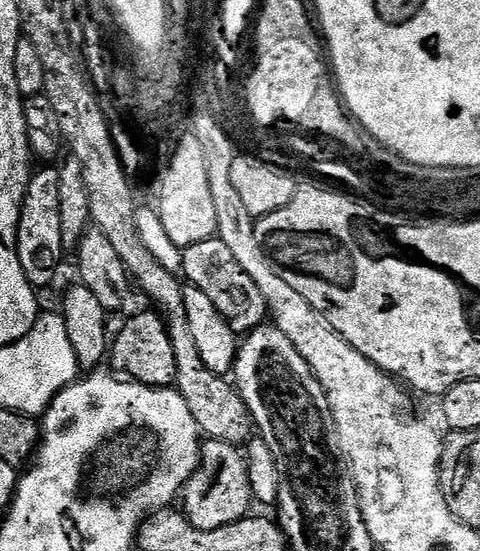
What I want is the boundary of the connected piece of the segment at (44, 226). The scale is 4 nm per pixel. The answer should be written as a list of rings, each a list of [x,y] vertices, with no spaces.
[[[44,168],[33,171],[30,182],[26,186],[26,198],[22,202],[20,221],[16,227],[16,249],[22,262],[22,270],[32,287],[43,290],[60,272],[60,263],[66,257],[62,242],[61,215],[61,181],[60,169]]]

